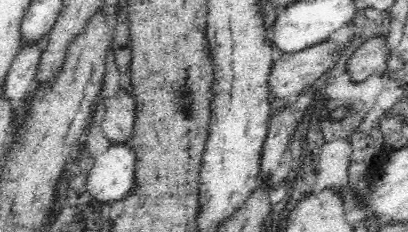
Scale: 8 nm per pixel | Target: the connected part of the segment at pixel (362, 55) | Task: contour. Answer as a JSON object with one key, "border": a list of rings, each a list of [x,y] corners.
{"border":[[[380,33],[366,40],[351,55],[347,63],[347,71],[351,74],[352,81],[366,81],[372,75],[380,76],[387,68],[390,54],[386,34]]]}

